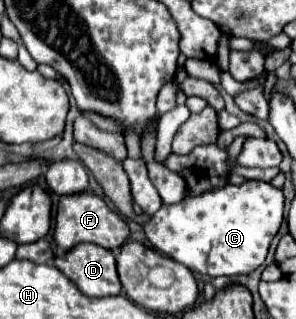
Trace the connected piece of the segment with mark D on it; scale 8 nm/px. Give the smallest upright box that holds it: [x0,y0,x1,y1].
[55,244,121,298]

